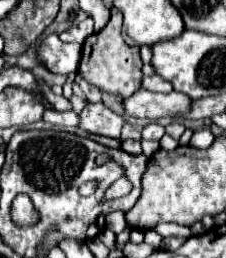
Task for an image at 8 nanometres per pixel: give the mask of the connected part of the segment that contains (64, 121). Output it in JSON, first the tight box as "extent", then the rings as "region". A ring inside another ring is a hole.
{"extent":[43,111,77,127],"region":[[[45,111],[43,121],[55,127],[69,127],[69,125],[77,125],[77,113],[75,111]]]}

